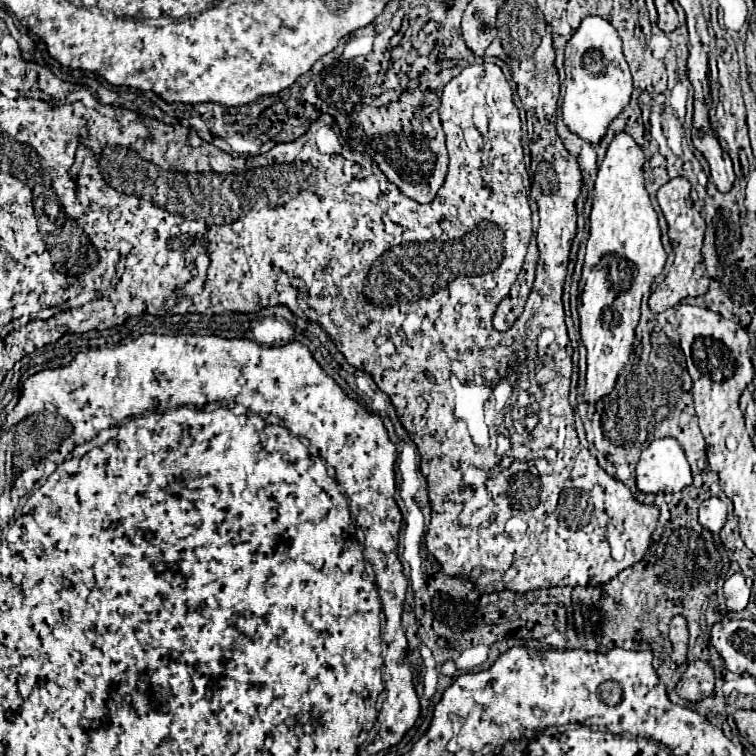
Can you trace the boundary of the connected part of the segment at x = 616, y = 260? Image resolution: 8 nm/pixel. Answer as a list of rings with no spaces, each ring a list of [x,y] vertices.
[[[617,134],[595,180],[591,236],[579,282],[581,340],[587,348],[587,386],[583,398],[589,404],[605,398],[625,368],[639,322],[641,298],[651,290],[655,276],[661,274],[667,260],[657,214],[645,190],[643,164],[641,146],[629,134]]]

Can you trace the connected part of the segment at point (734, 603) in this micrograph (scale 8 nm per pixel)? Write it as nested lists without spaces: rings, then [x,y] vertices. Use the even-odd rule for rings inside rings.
[[[735,572],[731,578],[727,578],[725,586],[725,602],[727,608],[733,612],[741,612],[749,602],[749,588],[745,584],[745,576],[741,572]]]

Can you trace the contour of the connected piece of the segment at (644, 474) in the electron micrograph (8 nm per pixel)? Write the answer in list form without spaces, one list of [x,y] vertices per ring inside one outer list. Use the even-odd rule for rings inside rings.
[[[675,438],[653,440],[637,462],[635,480],[643,494],[669,494],[687,488],[691,468],[679,442]]]

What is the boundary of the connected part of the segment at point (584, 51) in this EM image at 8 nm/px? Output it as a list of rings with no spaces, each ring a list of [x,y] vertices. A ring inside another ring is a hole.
[[[587,16],[579,30],[565,46],[565,96],[563,122],[579,138],[597,144],[607,126],[623,112],[633,92],[633,80],[625,56],[621,52],[621,38],[617,30],[601,16]]]

